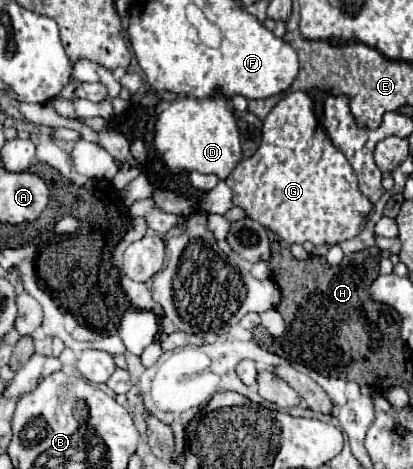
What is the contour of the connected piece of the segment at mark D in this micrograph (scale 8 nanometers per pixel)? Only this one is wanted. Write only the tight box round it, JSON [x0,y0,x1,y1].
[153,96,243,180]

